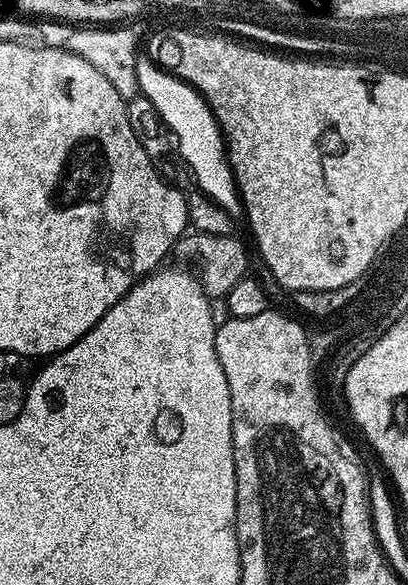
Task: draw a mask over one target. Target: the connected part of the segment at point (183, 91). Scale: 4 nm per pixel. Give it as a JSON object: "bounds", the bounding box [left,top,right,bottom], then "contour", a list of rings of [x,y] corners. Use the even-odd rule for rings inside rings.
{"bounds":[137,55,244,219],"contour":[[[147,55],[137,56],[137,83],[139,93],[150,101],[158,120],[163,120],[171,128],[179,144],[179,153],[195,176],[195,185],[232,219],[238,218],[238,213],[240,216],[244,212],[243,202],[231,171],[231,163],[227,159],[223,134],[219,132],[219,125],[202,95],[186,81],[180,81],[167,70],[159,68]]]}

